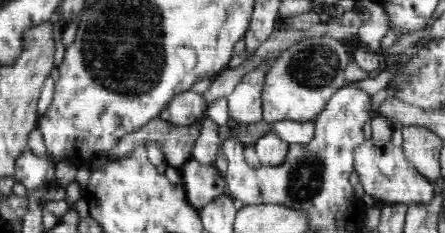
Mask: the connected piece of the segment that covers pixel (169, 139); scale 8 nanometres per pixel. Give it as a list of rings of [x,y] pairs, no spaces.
[[[162,117],[154,118],[136,132],[128,132],[120,136],[120,140],[112,148],[102,152],[99,158],[108,160],[108,158],[124,157],[144,141],[154,141],[164,153],[166,164],[180,168],[185,158],[192,154],[194,143],[200,136],[200,130],[200,122],[191,125],[175,125],[164,121]]]

